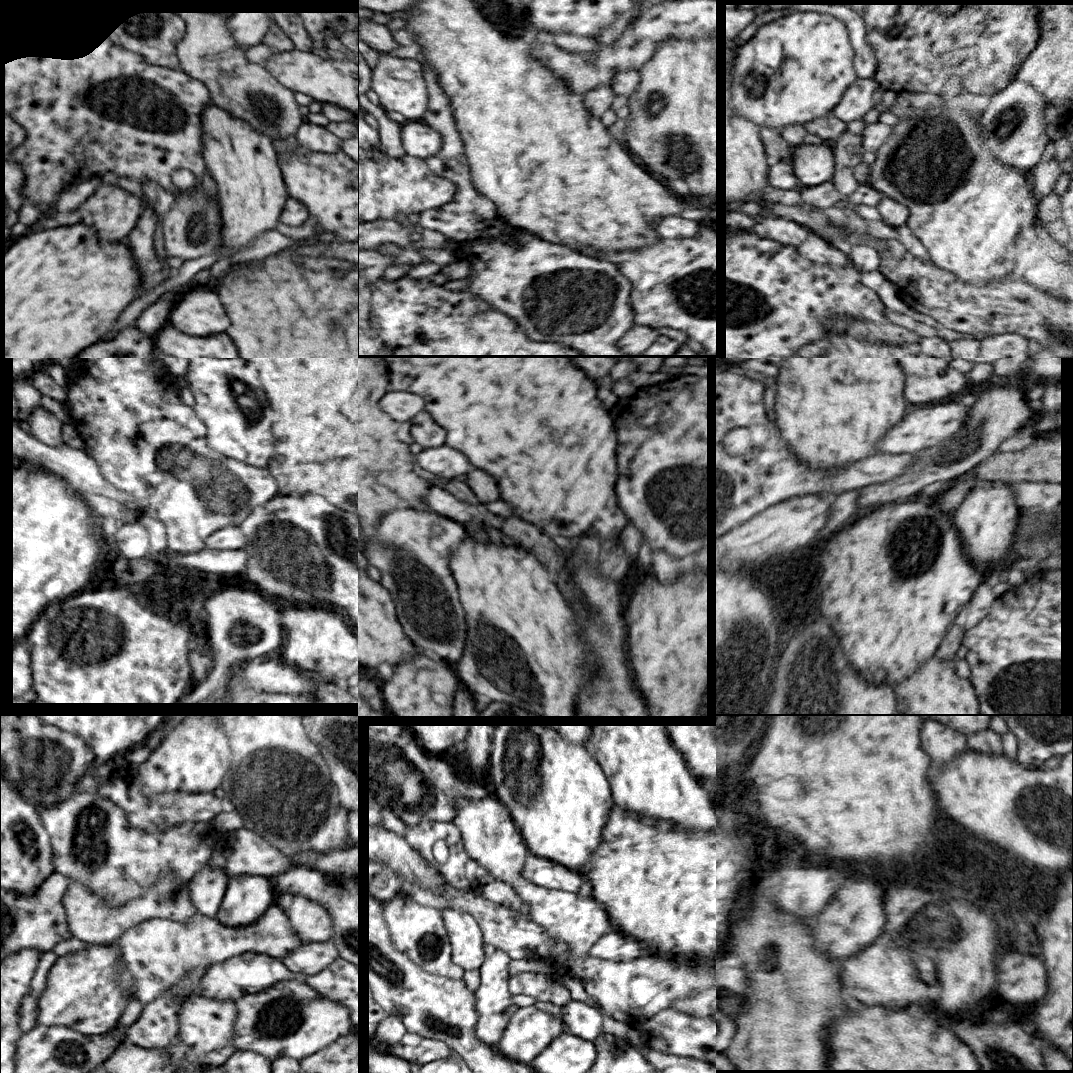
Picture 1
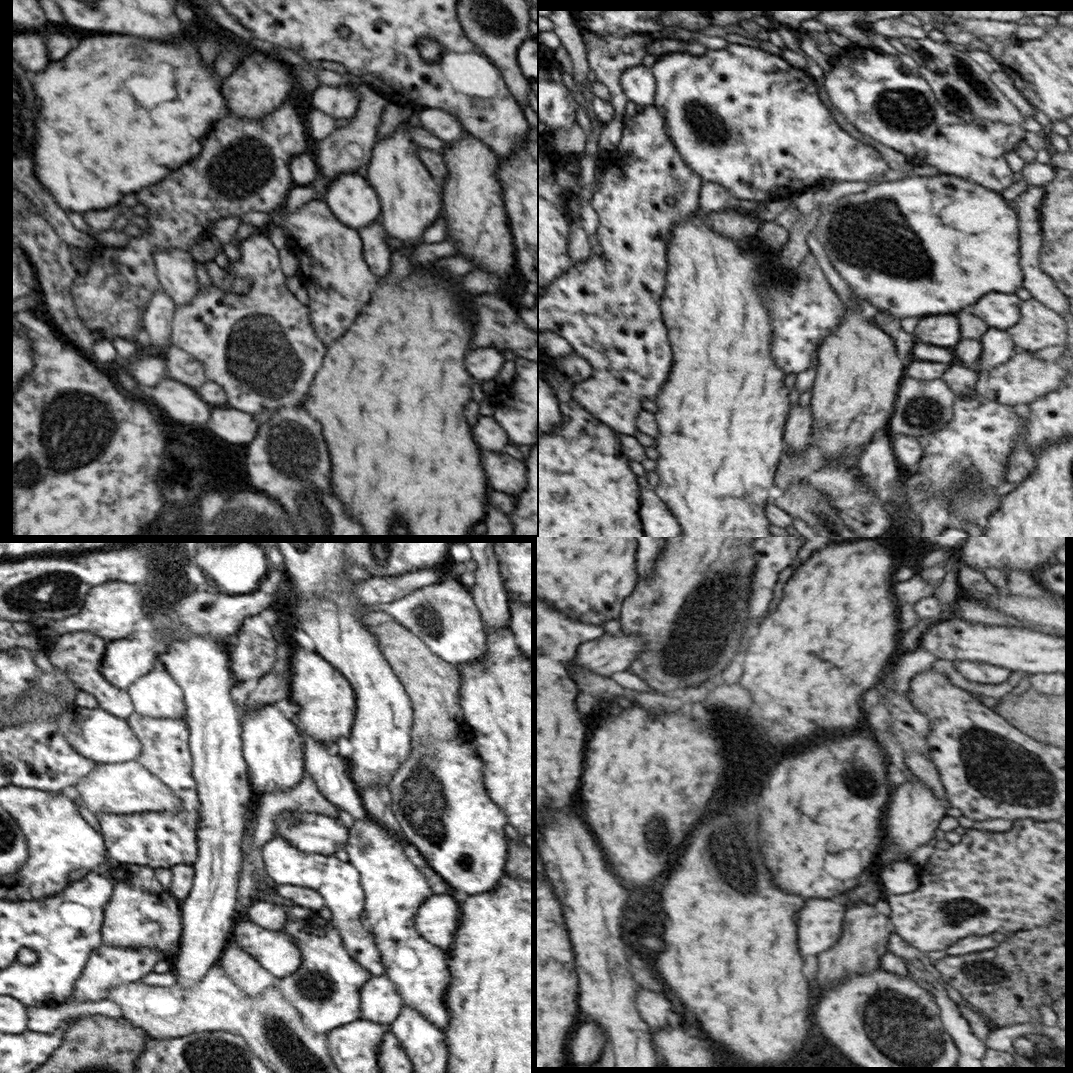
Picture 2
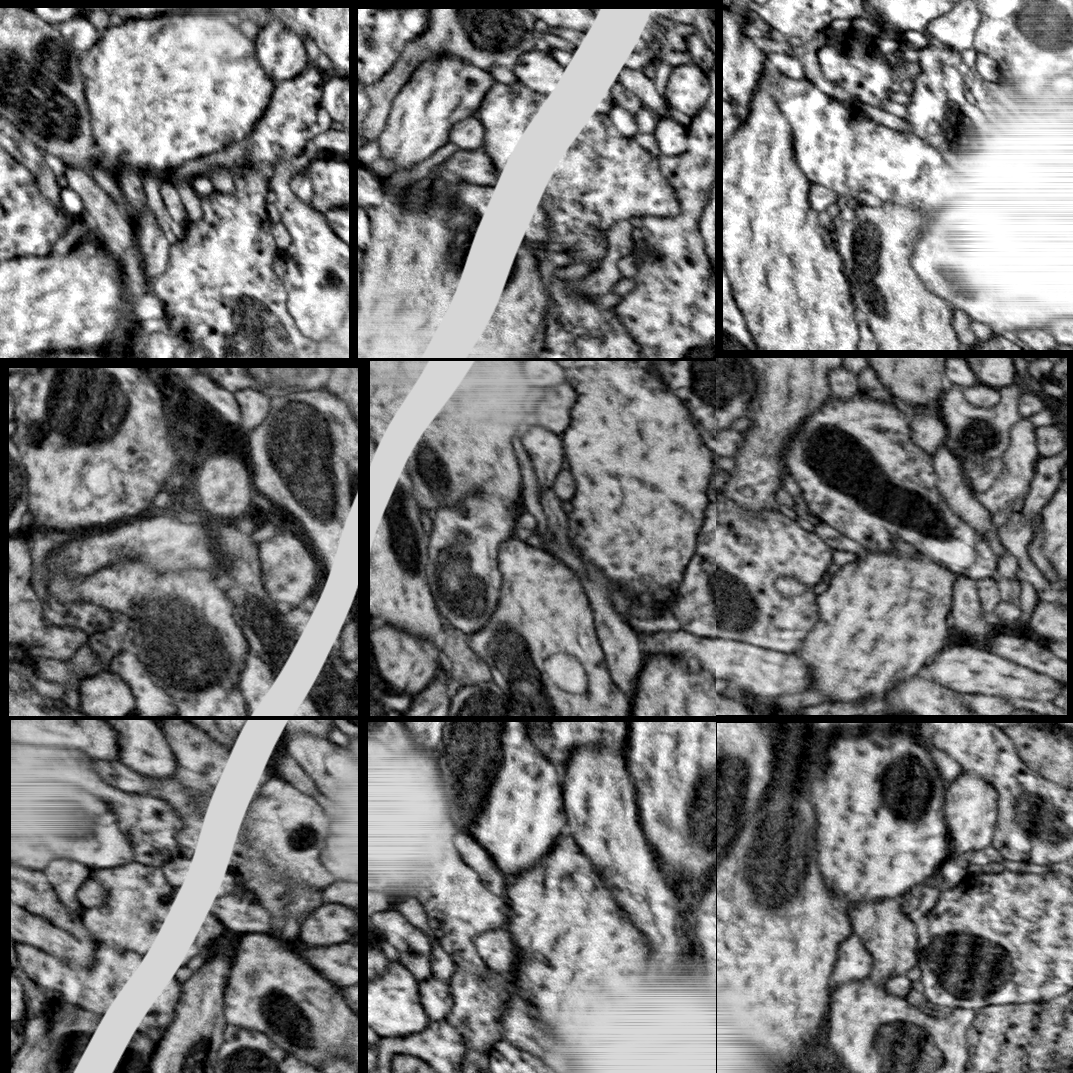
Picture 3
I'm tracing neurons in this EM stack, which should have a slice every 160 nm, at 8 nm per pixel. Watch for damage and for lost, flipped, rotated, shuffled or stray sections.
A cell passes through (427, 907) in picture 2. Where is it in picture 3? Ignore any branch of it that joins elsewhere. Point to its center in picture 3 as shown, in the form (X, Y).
(496, 948)

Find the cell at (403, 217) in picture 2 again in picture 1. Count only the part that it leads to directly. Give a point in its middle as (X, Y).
(252, 188)

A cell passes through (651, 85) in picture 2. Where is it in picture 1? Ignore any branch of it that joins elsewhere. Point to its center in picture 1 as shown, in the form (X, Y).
(400, 85)

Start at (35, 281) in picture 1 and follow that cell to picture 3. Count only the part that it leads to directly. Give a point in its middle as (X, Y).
(159, 89)

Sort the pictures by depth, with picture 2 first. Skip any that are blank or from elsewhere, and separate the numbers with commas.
2, 3, 1

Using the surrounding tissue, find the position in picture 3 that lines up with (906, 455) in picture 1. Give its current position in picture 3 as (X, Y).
(924, 679)

